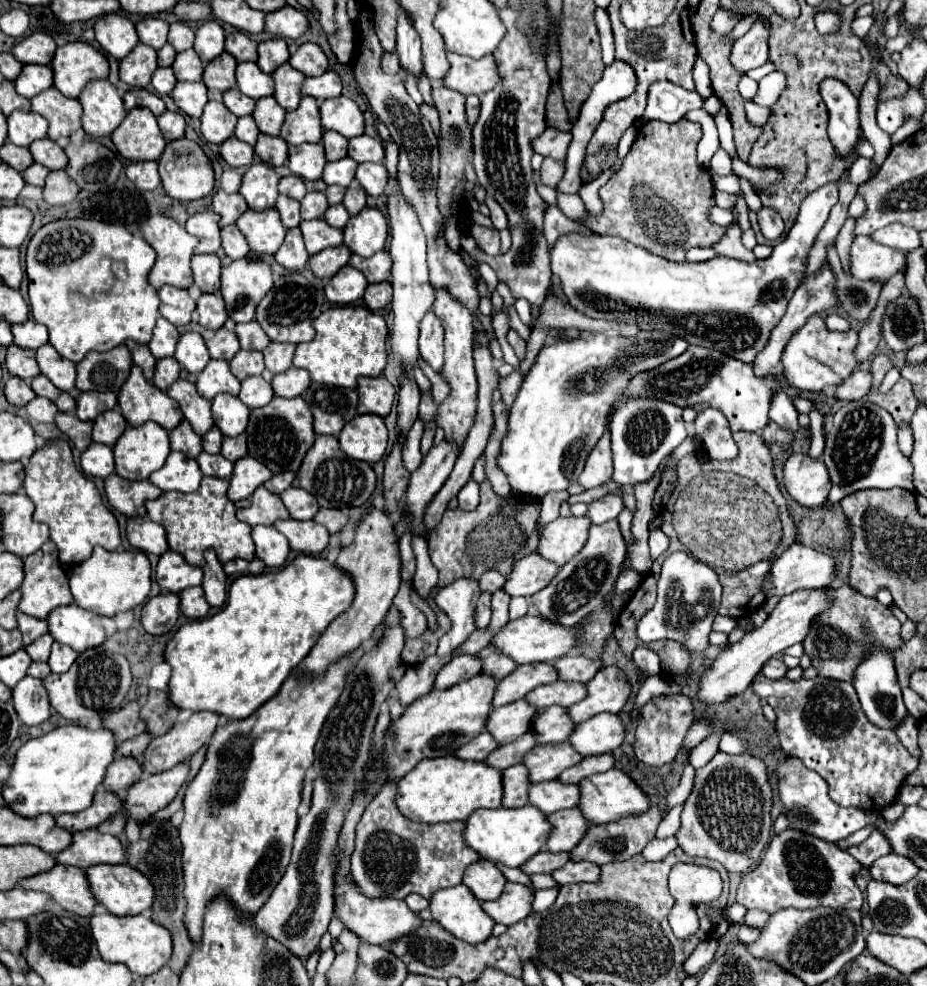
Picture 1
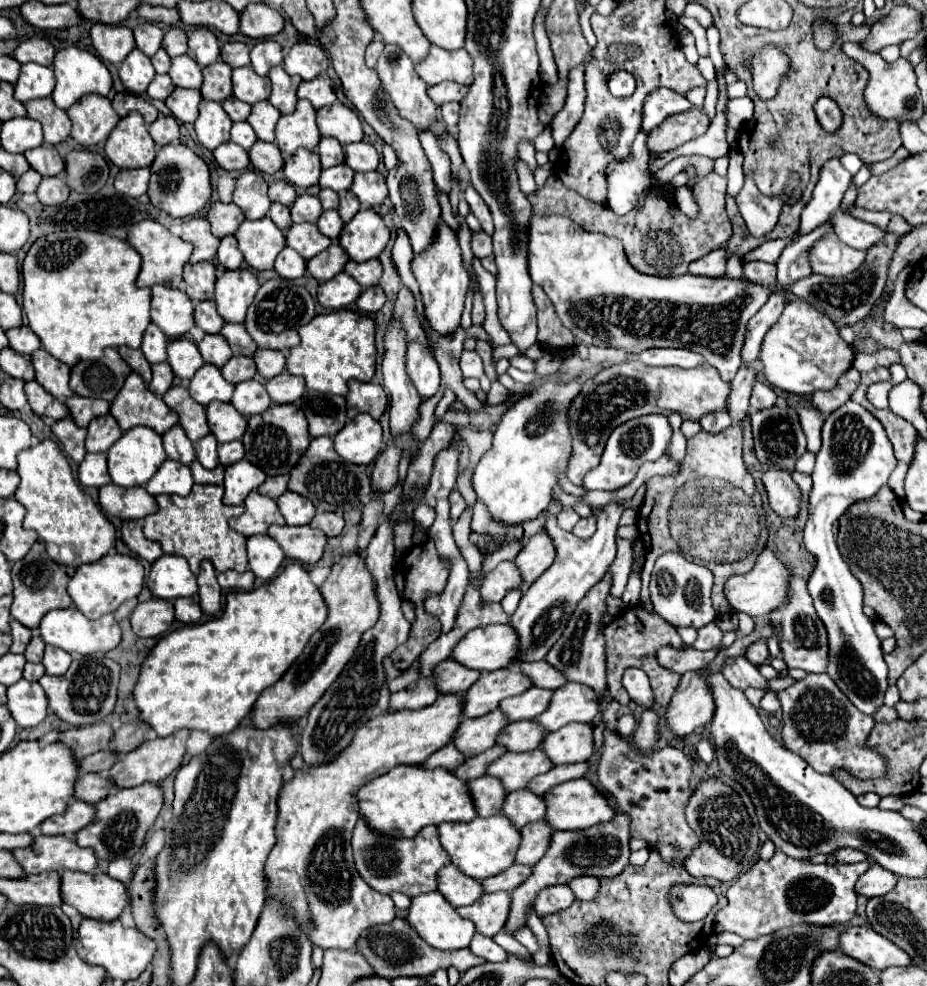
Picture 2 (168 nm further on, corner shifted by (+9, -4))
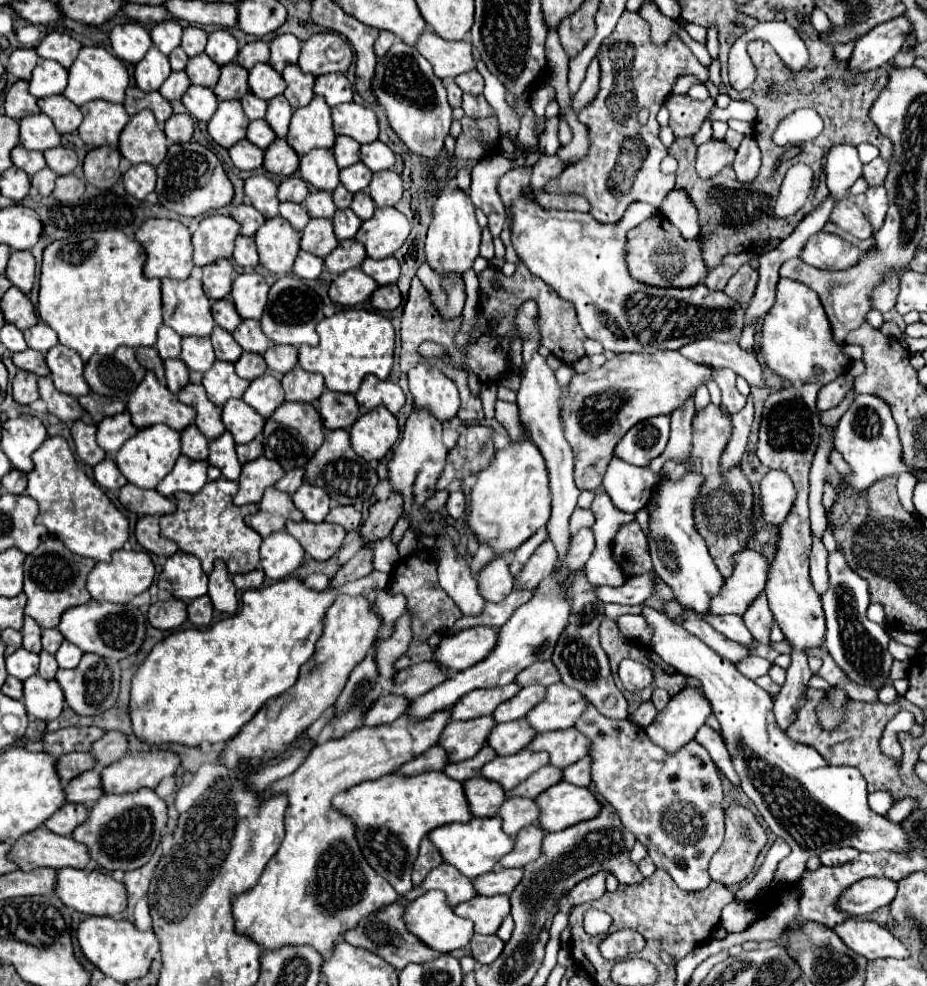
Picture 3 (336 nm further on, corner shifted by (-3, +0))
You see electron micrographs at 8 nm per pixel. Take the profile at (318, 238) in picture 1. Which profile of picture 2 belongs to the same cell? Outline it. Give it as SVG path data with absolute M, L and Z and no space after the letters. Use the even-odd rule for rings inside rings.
M292 225L286 235L288 247L296 249L304 259L310 259L312 255L318 255L324 251L332 241L324 237L316 225Z

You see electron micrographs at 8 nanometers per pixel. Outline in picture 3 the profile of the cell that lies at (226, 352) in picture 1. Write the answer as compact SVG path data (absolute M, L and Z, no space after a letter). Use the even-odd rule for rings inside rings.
M214 327L212 335L210 335L210 341L212 341L214 351L216 351L216 357L220 361L236 363L238 357L244 353L242 347L234 341L234 337L226 329L222 329L222 327Z

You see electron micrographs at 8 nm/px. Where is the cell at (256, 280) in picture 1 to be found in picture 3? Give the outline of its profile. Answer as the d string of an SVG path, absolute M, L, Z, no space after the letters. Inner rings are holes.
M240 273L232 283L232 303L242 319L260 319L268 301L268 283L258 273Z

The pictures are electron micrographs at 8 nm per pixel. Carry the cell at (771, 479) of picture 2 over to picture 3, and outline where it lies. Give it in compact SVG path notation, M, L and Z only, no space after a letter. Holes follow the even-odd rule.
M768 471L760 481L760 519L770 525L778 525L788 515L788 509L794 501L792 481L786 473Z

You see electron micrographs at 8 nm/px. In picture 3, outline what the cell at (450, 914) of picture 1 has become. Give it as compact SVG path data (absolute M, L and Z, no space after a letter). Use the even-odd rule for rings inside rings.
M428 891L422 897L418 897L416 901L412 901L406 907L402 919L406 923L406 929L412 935L416 935L424 945L428 945L430 949L440 951L440 953L450 953L454 949L466 947L470 943L472 935L474 935L472 921L462 919L462 917L456 917L452 913L452 909L448 907L448 903L444 901L444 893L440 893L440 891Z

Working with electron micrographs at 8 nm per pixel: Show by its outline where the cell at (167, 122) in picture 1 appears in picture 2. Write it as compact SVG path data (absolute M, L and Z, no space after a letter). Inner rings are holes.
M160 115L152 125L150 125L150 135L158 147L176 143L178 141L178 121L174 117Z

